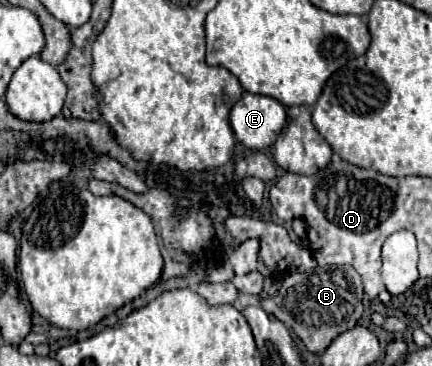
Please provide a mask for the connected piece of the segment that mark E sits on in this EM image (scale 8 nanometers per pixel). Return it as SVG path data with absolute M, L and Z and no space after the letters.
M243 93L231 109L235 137L249 149L265 149L275 143L287 123L285 107L267 95Z

